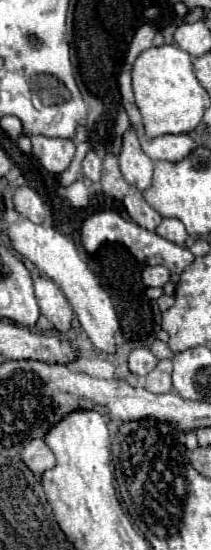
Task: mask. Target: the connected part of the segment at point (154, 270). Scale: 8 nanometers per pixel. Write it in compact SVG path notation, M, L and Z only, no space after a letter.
M146 266L142 270L142 282L146 286L164 286L170 278L170 272L164 266Z

